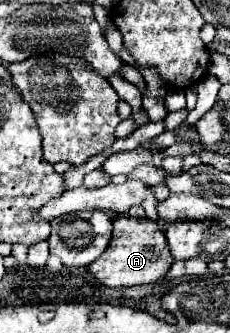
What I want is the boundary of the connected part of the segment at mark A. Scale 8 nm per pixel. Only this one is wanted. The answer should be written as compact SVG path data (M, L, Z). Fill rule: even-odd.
M119 214L113 222L112 240L106 248L106 252L96 258L88 266L90 274L108 288L122 288L122 286L142 286L142 284L152 284L168 272L172 264L172 256L168 250L168 244L164 242L164 232L156 221L144 221L145 219L136 218L129 215ZM143 222L152 222L152 228L137 230Z

